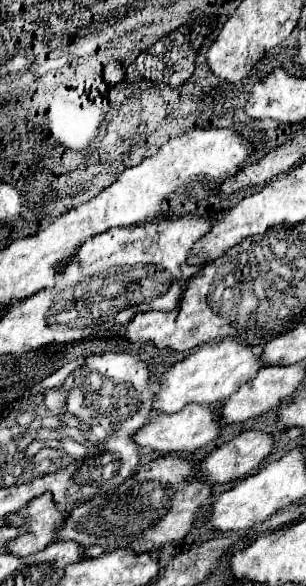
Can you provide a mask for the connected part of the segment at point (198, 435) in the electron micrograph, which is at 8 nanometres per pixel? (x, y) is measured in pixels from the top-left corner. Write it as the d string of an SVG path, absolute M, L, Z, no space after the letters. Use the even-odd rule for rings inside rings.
M184 407L184 411L178 411L176 415L152 415L150 421L140 427L134 435L132 441L138 447L148 447L160 455L166 453L192 453L198 447L210 445L216 441L216 437L220 435L220 427L222 423L216 419L216 415L212 415L212 407Z

